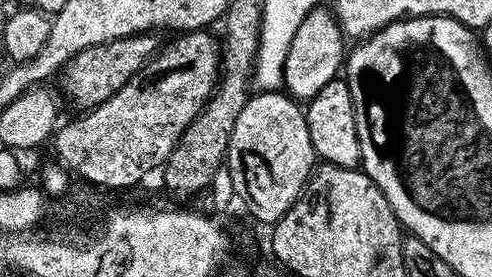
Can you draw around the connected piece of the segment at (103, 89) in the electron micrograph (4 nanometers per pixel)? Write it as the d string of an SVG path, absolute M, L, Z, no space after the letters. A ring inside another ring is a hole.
M151 33L135 34L129 38L110 40L106 44L98 44L78 52L69 58L63 70L58 75L60 81L59 93L63 101L77 106L77 111L93 110L98 104L110 100L126 80L130 80L141 68L148 63L148 59L157 53L158 45ZM68 101L68 102L67 102Z

